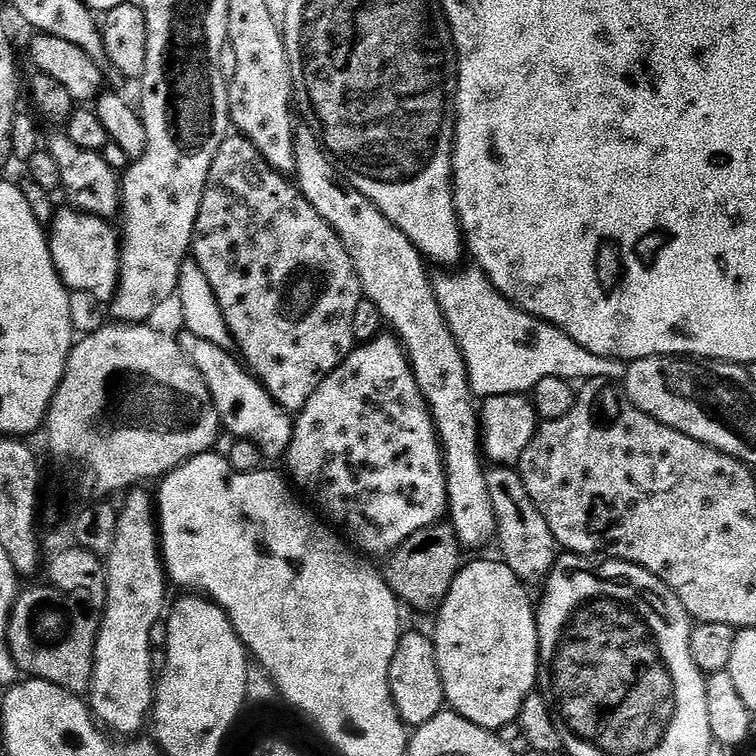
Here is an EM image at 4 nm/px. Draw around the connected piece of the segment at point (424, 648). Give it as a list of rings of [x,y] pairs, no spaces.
[[[405,631],[398,642],[398,650],[394,650],[394,662],[390,662],[390,694],[398,714],[404,719],[405,725],[413,729],[422,727],[430,722],[438,713],[445,711],[446,701],[444,698],[444,687],[438,670],[438,658],[436,657],[436,645],[431,635],[423,636],[420,632]]]

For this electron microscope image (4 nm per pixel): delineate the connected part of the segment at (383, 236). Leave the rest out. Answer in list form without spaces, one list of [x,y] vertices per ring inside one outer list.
[[[307,126],[297,127],[296,141],[294,142],[294,158],[296,159],[296,171],[294,173],[295,183],[300,189],[300,193],[310,202],[310,206],[314,206],[314,210],[318,210],[318,214],[322,214],[322,218],[326,218],[326,222],[338,234],[338,238],[342,242],[342,246],[346,246],[346,254],[350,254],[350,262],[354,262],[354,270],[360,279],[360,291],[363,299],[374,302],[374,306],[378,306],[378,314],[381,321],[385,325],[388,324],[391,331],[400,339],[400,345],[404,347],[404,352],[408,355],[408,361],[412,364],[414,370],[414,382],[418,382],[418,390],[422,392],[422,398],[426,402],[426,406],[432,415],[432,421],[436,427],[436,436],[440,439],[440,451],[444,454],[444,473],[446,474],[446,494],[448,495],[448,511],[447,519],[450,521],[455,536],[460,541],[465,549],[480,548],[483,544],[493,543],[496,536],[496,515],[494,514],[494,502],[490,502],[490,490],[486,490],[486,464],[482,459],[482,445],[480,442],[480,417],[478,415],[478,404],[472,395],[472,387],[470,386],[470,378],[466,370],[466,358],[462,358],[462,350],[458,346],[458,342],[454,338],[454,334],[450,330],[450,326],[446,322],[446,318],[442,314],[442,308],[438,306],[438,298],[432,289],[433,277],[428,276],[429,265],[426,263],[423,256],[413,244],[410,238],[406,238],[406,234],[402,234],[402,230],[398,230],[398,226],[394,226],[382,214],[382,210],[378,210],[378,206],[374,206],[374,202],[367,200],[358,190],[354,190],[354,186],[350,186],[347,180],[340,175],[331,156],[325,152],[324,147],[320,145],[320,139],[316,137],[315,132]]]

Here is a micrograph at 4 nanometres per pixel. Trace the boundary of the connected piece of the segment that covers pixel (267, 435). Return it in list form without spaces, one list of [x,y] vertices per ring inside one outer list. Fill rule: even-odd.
[[[181,331],[178,339],[184,357],[199,370],[210,390],[210,398],[216,407],[223,431],[227,435],[229,432],[236,440],[245,440],[258,446],[265,461],[271,462],[279,456],[280,459],[287,457],[288,448],[292,445],[294,420],[264,389],[264,385],[246,370],[245,365],[229,349],[202,342],[202,338],[194,338],[194,334],[186,331]]]

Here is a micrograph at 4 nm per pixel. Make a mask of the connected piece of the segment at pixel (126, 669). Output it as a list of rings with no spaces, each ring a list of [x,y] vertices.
[[[140,486],[131,489],[123,497],[124,505],[121,503],[118,508],[118,530],[114,534],[114,546],[110,546],[106,557],[108,593],[102,605],[104,617],[101,615],[98,620],[92,686],[86,693],[92,715],[109,733],[120,738],[135,737],[154,707],[152,631],[165,615],[164,599],[170,589],[164,558],[160,555],[154,496],[144,490]]]

